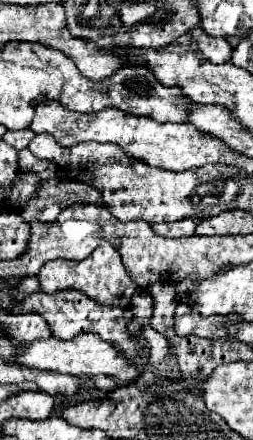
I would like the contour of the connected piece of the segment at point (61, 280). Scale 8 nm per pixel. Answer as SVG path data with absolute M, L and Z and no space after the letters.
M101 243L83 261L65 261L65 259L47 261L41 267L41 271L37 273L37 277L39 277L41 291L45 291L45 293L77 289L77 291L83 291L85 295L89 295L93 301L97 301L101 305L109 305L109 307L129 307L131 297L137 289L137 285L129 279L125 267L121 263L121 257L117 255L117 251L113 251L113 247L109 247L109 243Z

